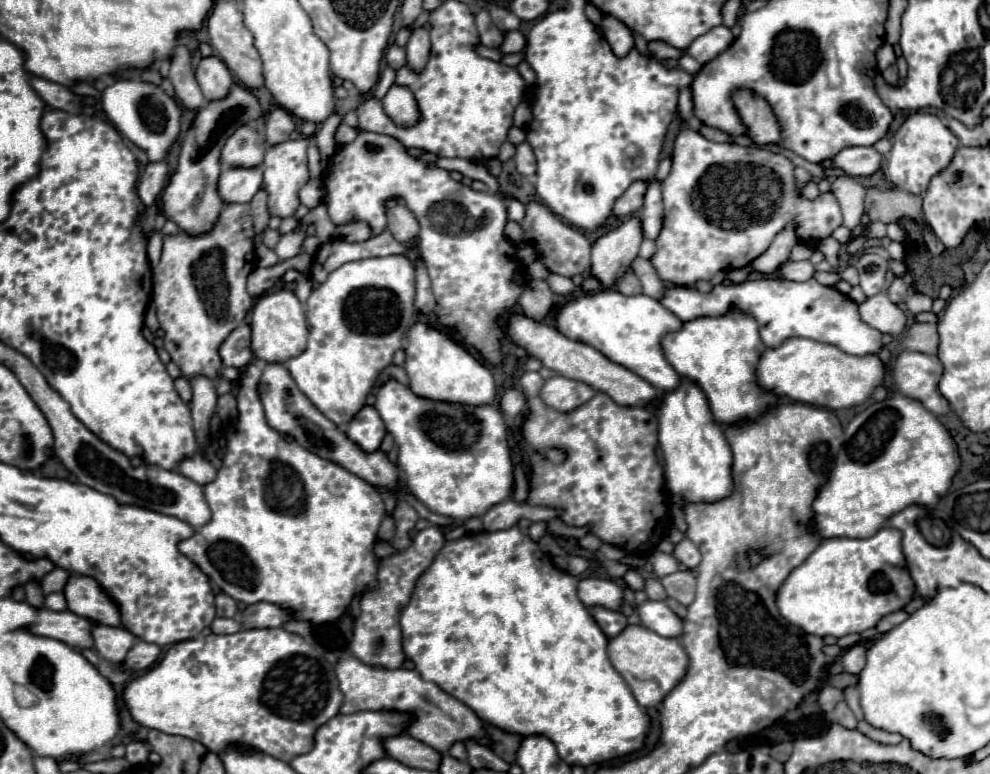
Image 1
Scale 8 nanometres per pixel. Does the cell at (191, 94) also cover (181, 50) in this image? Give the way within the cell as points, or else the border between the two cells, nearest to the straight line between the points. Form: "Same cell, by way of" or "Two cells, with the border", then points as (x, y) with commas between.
Same cell, by way of (185, 72)

